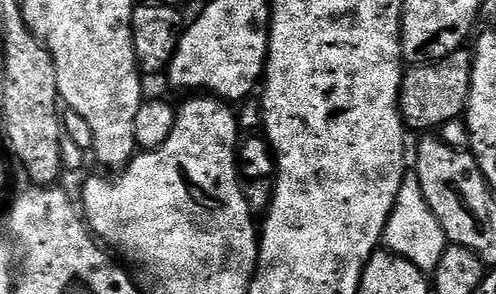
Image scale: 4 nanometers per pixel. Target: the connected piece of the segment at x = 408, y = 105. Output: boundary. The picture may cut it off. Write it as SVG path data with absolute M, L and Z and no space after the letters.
M462 49L434 63L413 65L402 74L401 96L397 106L401 109L401 122L410 132L433 133L447 121L464 116L469 105L473 56Z

